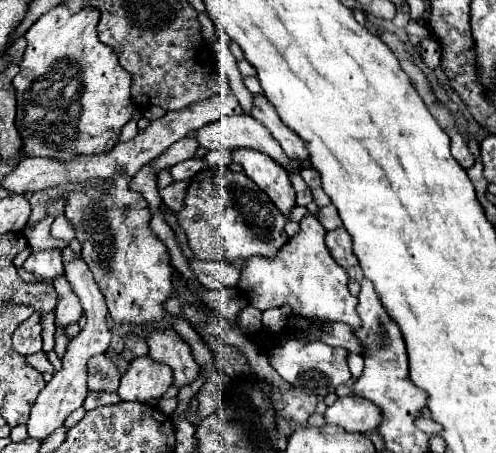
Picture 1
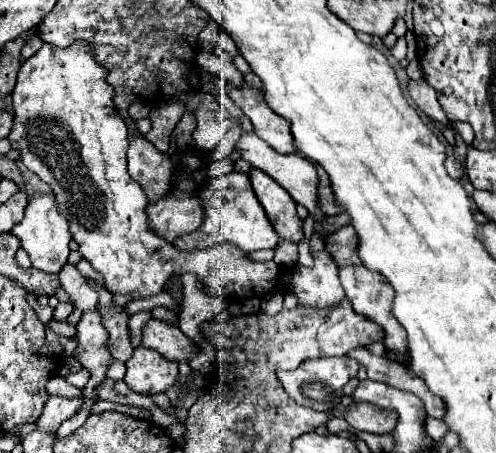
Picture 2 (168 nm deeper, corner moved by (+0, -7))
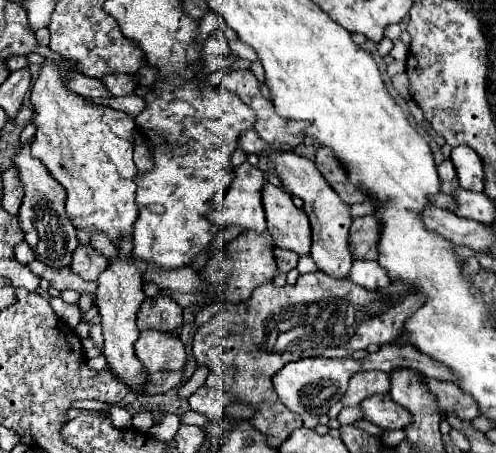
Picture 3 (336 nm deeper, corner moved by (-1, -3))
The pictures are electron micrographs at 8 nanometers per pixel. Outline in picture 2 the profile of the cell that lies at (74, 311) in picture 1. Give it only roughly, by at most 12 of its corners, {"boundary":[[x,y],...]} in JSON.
{"boundary":[[67,263],[59,271],[61,289],[81,313],[97,307],[97,293]]}

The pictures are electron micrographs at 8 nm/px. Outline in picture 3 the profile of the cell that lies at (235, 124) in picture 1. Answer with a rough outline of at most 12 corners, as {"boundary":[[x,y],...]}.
{"boundary":[[276,151],[284,189],[304,199],[318,269],[346,279],[350,205],[310,159]]}

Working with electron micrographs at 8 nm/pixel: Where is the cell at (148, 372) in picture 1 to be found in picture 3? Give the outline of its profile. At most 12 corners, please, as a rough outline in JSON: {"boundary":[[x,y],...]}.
{"boundary":[[140,331],[134,347],[148,375],[180,371],[184,345],[174,333]]}

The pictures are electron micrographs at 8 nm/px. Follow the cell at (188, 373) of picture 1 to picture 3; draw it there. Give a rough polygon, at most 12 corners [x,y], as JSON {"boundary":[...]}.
{"boundary":[[168,295],[146,297],[138,329],[174,331],[182,307]]}

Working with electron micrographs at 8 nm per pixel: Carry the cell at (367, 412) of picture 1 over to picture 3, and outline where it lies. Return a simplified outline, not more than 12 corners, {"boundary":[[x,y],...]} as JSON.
{"boundary":[[388,393],[360,403],[366,421],[388,431],[404,429],[412,415]]}

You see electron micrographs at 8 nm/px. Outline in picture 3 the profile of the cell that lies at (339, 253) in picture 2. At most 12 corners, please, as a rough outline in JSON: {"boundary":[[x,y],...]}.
{"boundary":[[366,215],[350,227],[354,259],[378,259],[380,223]]}

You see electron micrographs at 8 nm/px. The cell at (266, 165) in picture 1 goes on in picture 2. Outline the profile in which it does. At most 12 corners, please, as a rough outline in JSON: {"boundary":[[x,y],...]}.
{"boundary":[[251,169],[257,199],[279,237],[299,243],[303,223],[293,197]]}

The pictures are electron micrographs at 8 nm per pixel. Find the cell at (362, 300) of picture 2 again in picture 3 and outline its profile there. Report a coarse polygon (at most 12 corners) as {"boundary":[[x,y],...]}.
{"boundary":[[354,261],[350,279],[366,289],[390,283],[378,261]]}

